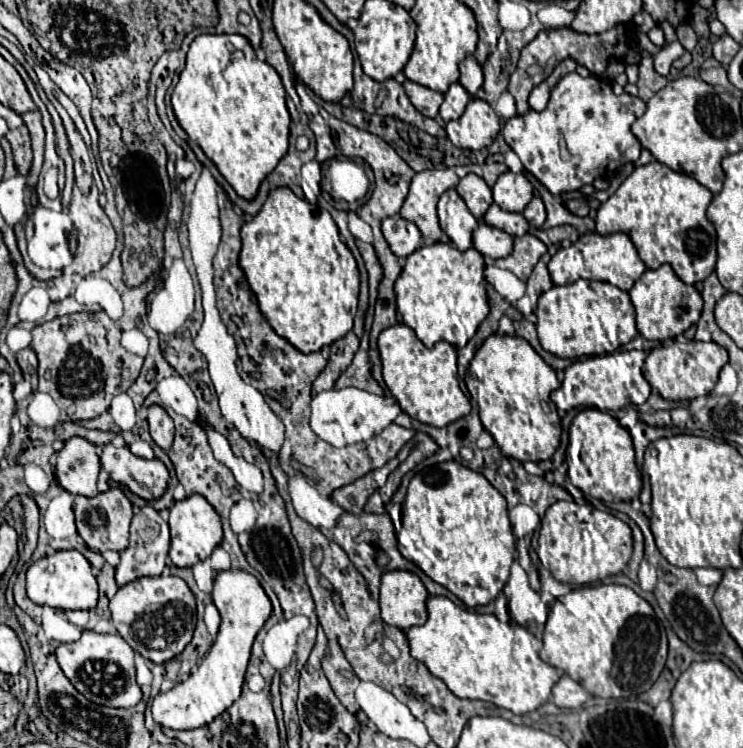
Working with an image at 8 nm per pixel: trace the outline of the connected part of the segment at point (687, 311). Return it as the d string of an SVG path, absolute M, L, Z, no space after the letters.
M666 263L658 269L646 269L644 275L628 291L628 295L636 309L638 333L650 341L666 341L684 333L690 325L698 321L702 311L700 293L692 285L682 283Z

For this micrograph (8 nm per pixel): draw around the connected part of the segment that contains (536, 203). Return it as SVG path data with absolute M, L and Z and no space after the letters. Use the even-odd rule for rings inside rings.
M534 197L526 209L524 209L524 217L528 219L528 223L532 227L542 227L544 221L546 221L546 207L544 207L544 201L540 197Z

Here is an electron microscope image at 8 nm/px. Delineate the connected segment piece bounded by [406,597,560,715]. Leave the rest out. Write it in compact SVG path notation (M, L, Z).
M428 597L426 605L428 605L428 621L422 627L410 627L406 631L406 637L410 641L410 653L414 659L422 661L434 677L442 679L456 697L488 701L516 715L532 713L546 701L550 701L552 687L558 683L560 675L554 667L546 665L540 659L538 653L542 649L542 641L536 639L530 631L522 629L520 625L500 623L494 615L470 613L454 605L448 597Z

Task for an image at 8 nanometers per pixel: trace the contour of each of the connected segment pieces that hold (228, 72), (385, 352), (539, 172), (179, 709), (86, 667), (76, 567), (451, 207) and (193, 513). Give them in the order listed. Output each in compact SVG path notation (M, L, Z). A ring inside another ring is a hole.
M200 35L192 41L186 67L172 93L180 127L202 147L230 187L252 201L264 177L288 151L290 113L278 73L256 59L254 49L238 35Z
M398 323L380 333L378 349L384 383L406 415L426 425L446 427L448 423L470 413L470 401L458 385L454 345L438 341L432 349L428 349L426 345L422 345L422 341L418 341L416 333L408 325Z
M568 73L552 89L544 111L536 113L530 109L528 115L512 117L506 123L504 139L520 157L526 171L530 171L552 195L560 195L562 191L576 191L626 163L634 163L640 157L642 147L632 135L630 125L644 111L646 103L640 97L628 93L614 95L610 81ZM562 139L568 157L562 157L560 153Z
M234 569L220 571L216 575L212 599L222 615L216 641L210 647L204 661L200 663L200 667L194 669L186 681L154 697L152 717L162 727L170 727L170 729L202 727L210 723L214 717L218 717L220 713L224 713L241 695L242 681L246 675L254 637L268 621L272 613L272 603L254 575L246 571L234 571Z
M84 631L78 641L60 645L56 649L56 657L64 675L88 701L108 707L134 707L142 699L142 691L136 683L134 651L120 635Z
M56 551L54 555L42 557L36 563L32 563L32 567L26 573L26 591L28 597L38 603L38 605L50 605L56 609L94 609L96 601L98 601L98 585L96 585L96 577L92 573L90 563L86 561L86 557L78 551Z
M456 189L442 193L438 201L438 219L442 231L450 237L456 249L466 251L472 247L472 231L478 227L478 219L466 209L466 203Z
M190 495L182 501L176 501L170 507L170 559L176 567L192 567L198 561L204 561L212 555L214 547L220 545L224 533L222 533L222 521L216 513L216 509L202 497L202 495Z

